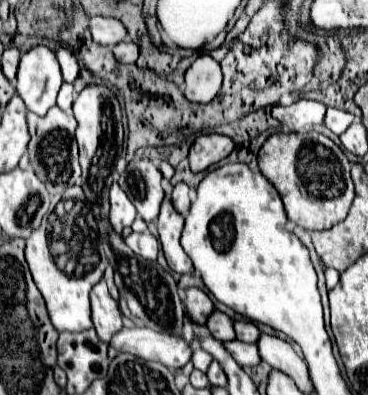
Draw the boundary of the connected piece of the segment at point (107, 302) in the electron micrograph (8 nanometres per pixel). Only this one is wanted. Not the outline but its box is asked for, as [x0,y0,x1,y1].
[91,281,123,343]

